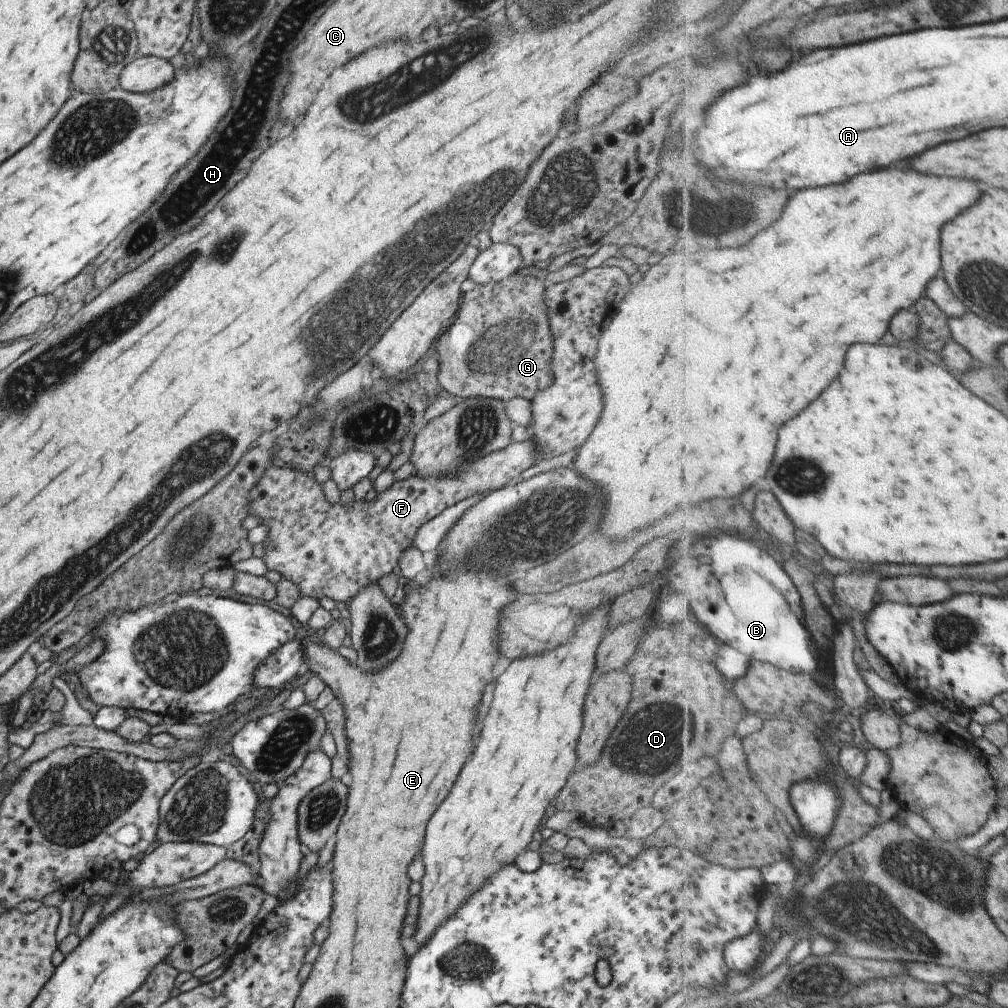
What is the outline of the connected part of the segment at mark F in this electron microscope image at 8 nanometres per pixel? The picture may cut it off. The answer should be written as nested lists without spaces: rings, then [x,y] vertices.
[[[530,436],[524,442],[516,442],[494,454],[488,454],[488,458],[480,458],[468,468],[460,470],[460,474],[456,476],[422,478],[414,474],[402,482],[395,481],[386,492],[377,494],[370,502],[354,499],[350,502],[350,506],[340,503],[330,504],[324,497],[323,484],[318,483],[315,476],[297,469],[278,468],[272,465],[264,472],[258,486],[252,488],[252,494],[248,494],[248,500],[252,504],[250,515],[258,516],[262,520],[261,524],[268,526],[268,536],[264,540],[266,550],[262,560],[268,570],[275,570],[282,574],[285,580],[294,582],[304,597],[316,600],[323,597],[331,598],[343,608],[366,586],[393,572],[396,564],[399,564],[403,551],[416,538],[417,531],[423,524],[468,496],[484,494],[490,490],[496,491],[502,485],[511,484],[516,476],[540,463],[538,450],[540,448]]]

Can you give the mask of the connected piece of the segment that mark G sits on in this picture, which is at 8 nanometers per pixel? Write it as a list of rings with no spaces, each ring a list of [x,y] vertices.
[[[514,272],[510,278],[504,278],[500,282],[474,286],[469,292],[463,293],[456,321],[448,332],[440,334],[438,338],[436,350],[440,360],[431,368],[436,373],[438,364],[440,370],[436,376],[447,393],[462,399],[494,398],[506,403],[514,397],[522,397],[530,402],[538,390],[542,392],[544,388],[552,386],[554,372],[550,368],[550,360],[554,348],[552,348],[552,330],[546,314],[548,308],[544,304],[547,284],[536,276],[520,273]]]

